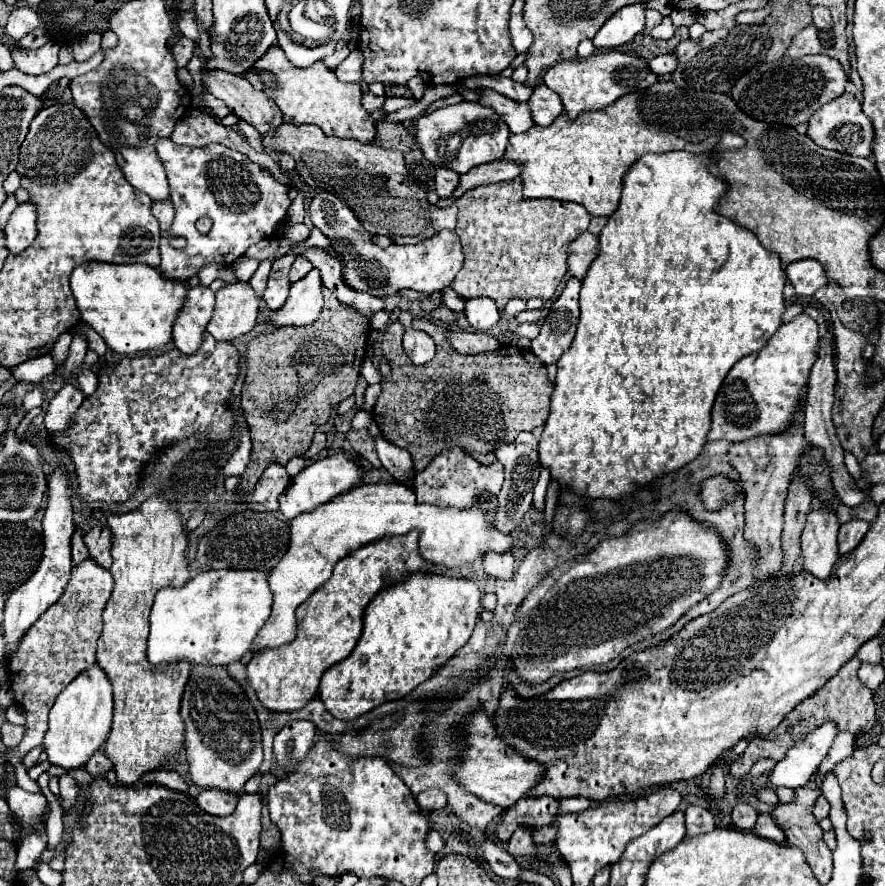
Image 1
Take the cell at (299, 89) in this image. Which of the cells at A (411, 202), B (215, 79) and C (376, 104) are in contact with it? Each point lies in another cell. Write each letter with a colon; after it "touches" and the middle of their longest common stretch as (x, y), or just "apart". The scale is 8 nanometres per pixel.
A: touches (327, 134)
B: touches (266, 94)
C: touches (364, 107)

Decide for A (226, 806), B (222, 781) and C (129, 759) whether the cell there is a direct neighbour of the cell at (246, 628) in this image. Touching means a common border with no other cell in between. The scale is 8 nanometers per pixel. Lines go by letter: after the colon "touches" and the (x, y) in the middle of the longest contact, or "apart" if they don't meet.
A: apart
B: touches (209, 665)
C: touches (149, 629)

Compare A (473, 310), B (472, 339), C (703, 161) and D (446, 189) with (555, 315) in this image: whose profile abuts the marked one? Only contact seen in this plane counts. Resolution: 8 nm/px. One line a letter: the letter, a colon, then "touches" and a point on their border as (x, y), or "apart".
A: apart
B: apart
C: touches (577, 323)
D: apart

